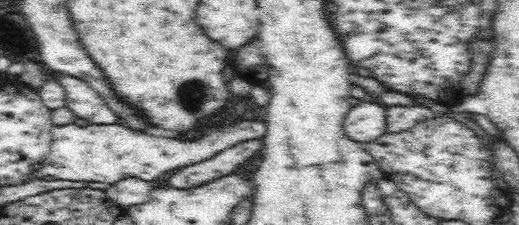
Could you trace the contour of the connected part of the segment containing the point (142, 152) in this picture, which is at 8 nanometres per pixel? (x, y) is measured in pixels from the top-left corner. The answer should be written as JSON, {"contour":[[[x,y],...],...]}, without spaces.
{"contour":[[[238,120],[236,122],[224,124],[223,127],[218,126],[212,128],[210,134],[206,134],[200,139],[180,139],[174,137],[150,136],[150,132],[132,129],[128,124],[116,122],[114,124],[86,124],[84,126],[78,124],[68,124],[66,126],[52,126],[49,153],[41,160],[42,168],[34,172],[34,178],[44,178],[44,176],[52,176],[52,178],[60,180],[77,180],[80,182],[105,182],[108,184],[122,180],[122,178],[136,177],[145,181],[153,181],[158,183],[164,174],[172,172],[174,168],[188,166],[206,160],[213,154],[230,148],[239,142],[246,140],[260,139],[265,130],[265,124],[258,120]]]}

